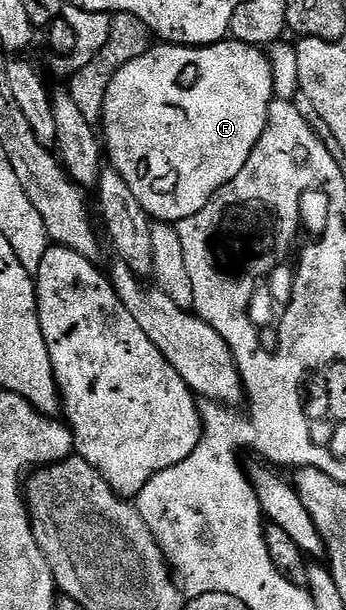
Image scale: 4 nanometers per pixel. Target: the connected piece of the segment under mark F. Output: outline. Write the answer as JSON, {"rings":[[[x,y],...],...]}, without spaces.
{"rings":[[[222,41],[212,43],[210,47],[182,47],[180,45],[153,45],[150,46],[143,57],[135,57],[135,61],[127,61],[115,77],[111,77],[111,85],[107,85],[107,97],[103,105],[101,123],[103,124],[103,147],[107,152],[107,159],[111,162],[112,170],[117,171],[127,181],[131,193],[135,193],[139,205],[149,214],[150,220],[158,223],[171,223],[176,225],[184,218],[192,217],[203,209],[211,197],[215,197],[219,189],[234,182],[243,165],[251,157],[259,137],[263,137],[263,129],[267,125],[269,105],[273,102],[273,74],[269,64],[269,56],[260,47],[252,47],[250,43],[238,43],[236,41]]]}

